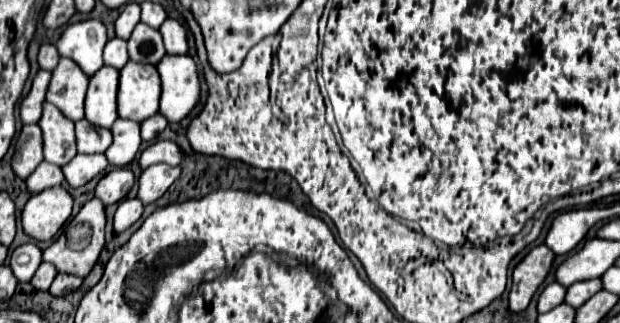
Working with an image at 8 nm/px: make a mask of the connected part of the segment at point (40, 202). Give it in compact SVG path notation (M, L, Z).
M61 186L33 194L21 212L23 232L39 242L51 240L71 216L71 208L73 198Z

